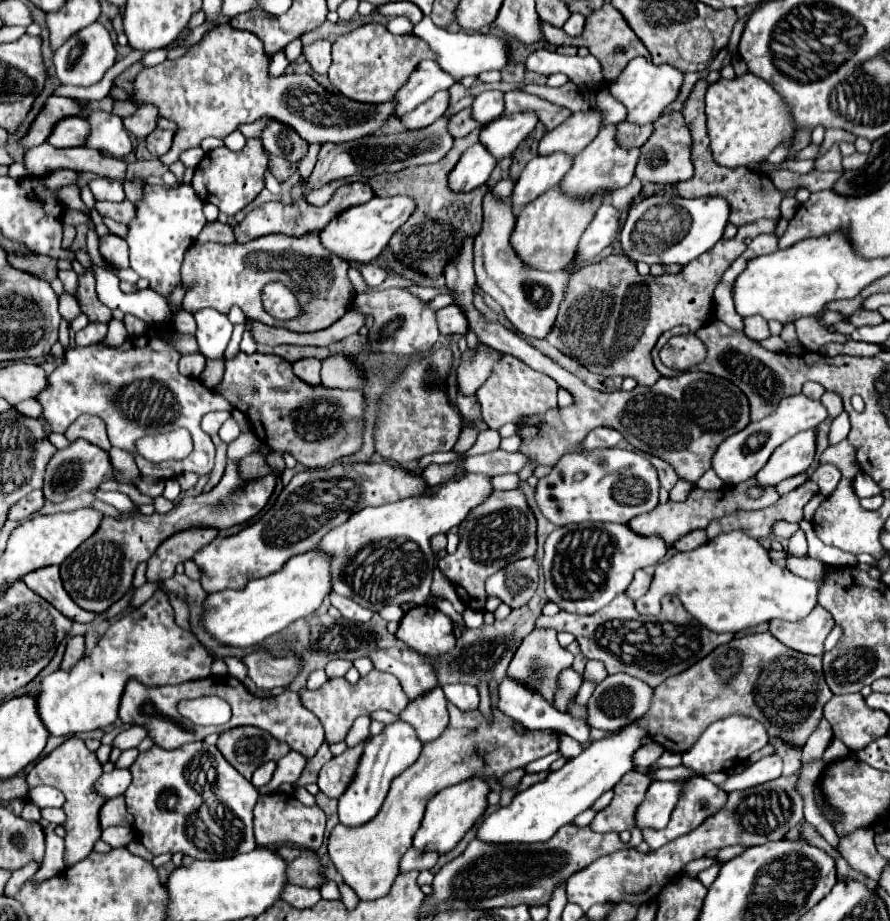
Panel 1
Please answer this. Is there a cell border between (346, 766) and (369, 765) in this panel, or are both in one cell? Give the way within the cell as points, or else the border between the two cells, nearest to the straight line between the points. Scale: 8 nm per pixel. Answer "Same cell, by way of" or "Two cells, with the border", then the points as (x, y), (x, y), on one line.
Two cells, with the border (338, 800), (344, 794), (349, 784), (353, 781), (353, 776), (356, 774), (357, 764), (360, 762), (360, 757), (364, 752), (365, 743)

